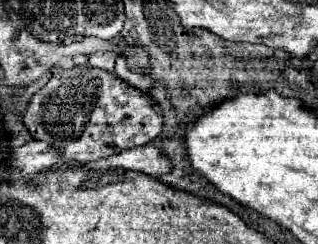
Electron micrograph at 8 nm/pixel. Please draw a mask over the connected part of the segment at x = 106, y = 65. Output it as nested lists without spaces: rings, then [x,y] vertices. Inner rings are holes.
[[[95,52],[95,54],[89,56],[91,66],[101,68],[101,70],[109,70],[109,72],[113,72],[115,60],[117,60],[117,54],[99,54],[99,52]]]

